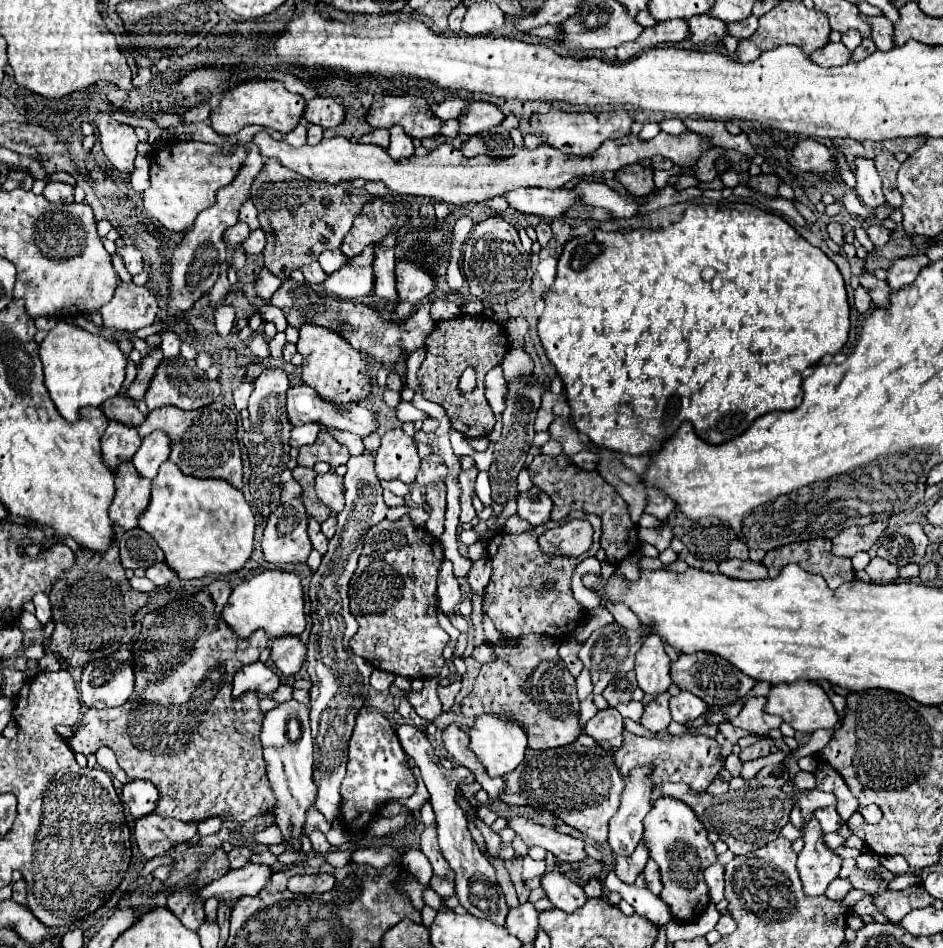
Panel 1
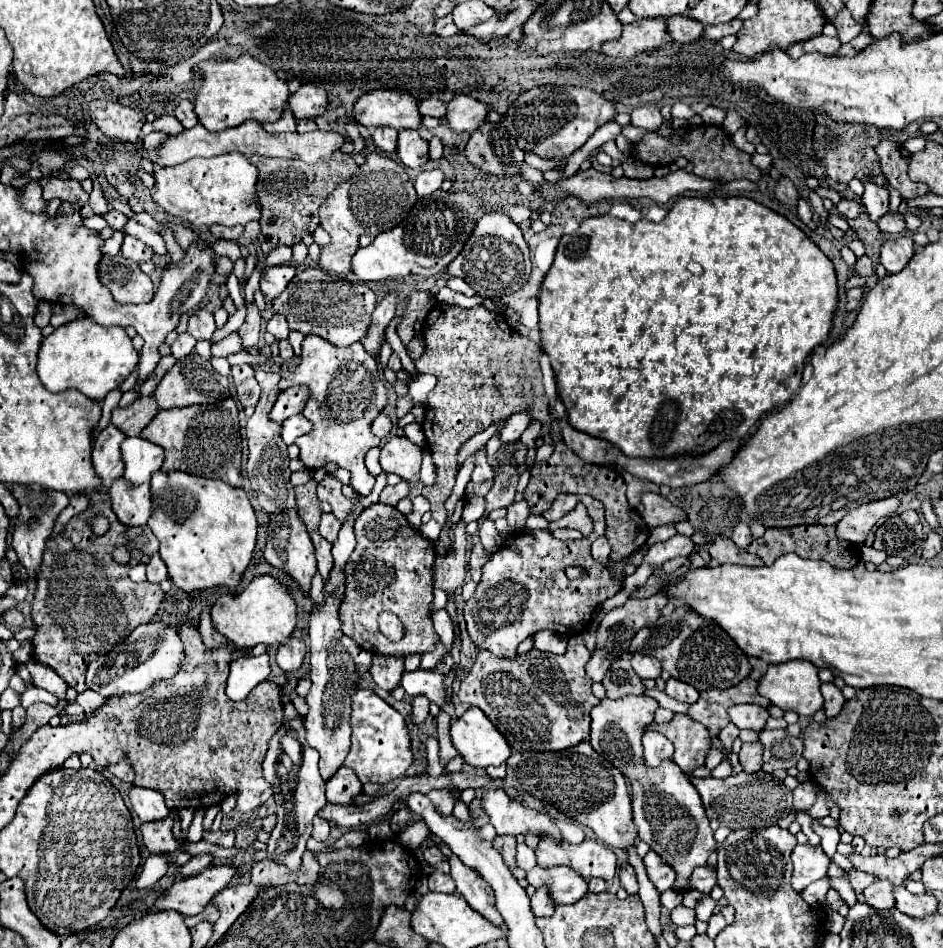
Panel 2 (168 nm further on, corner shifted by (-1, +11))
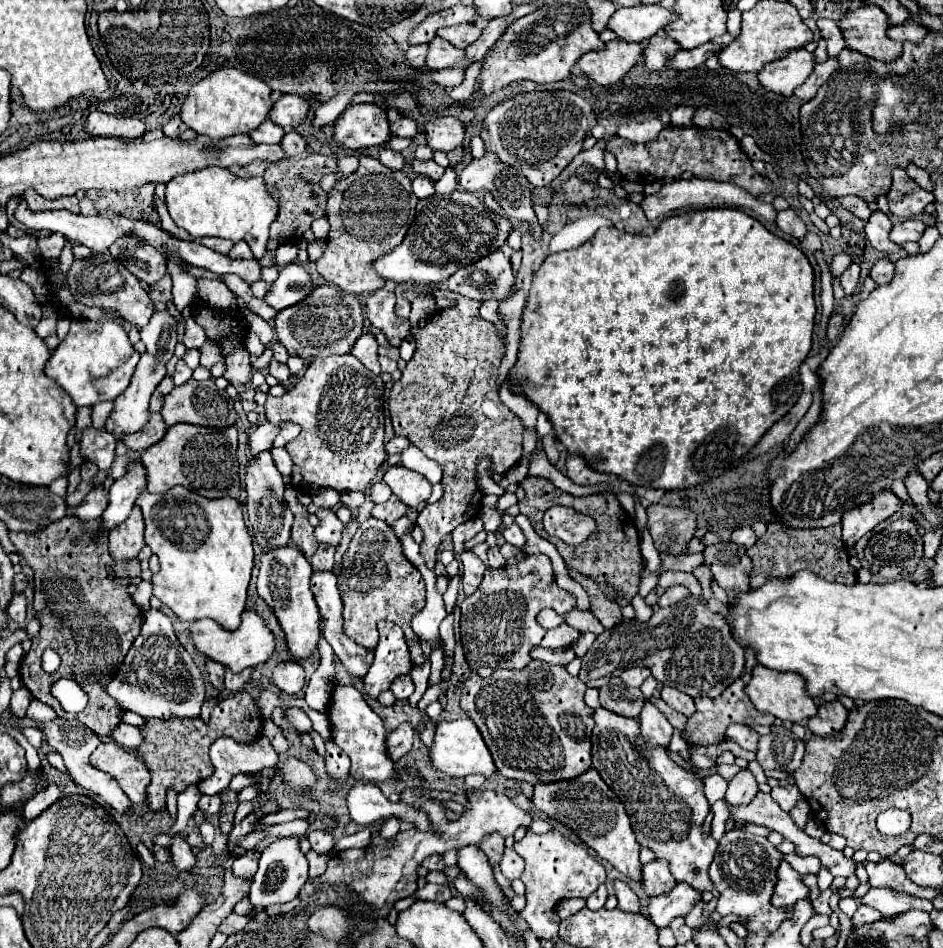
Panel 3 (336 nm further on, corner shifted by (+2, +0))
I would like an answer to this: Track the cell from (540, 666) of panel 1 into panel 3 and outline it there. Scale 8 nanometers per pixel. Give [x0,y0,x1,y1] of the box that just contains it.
[462,660,594,786]

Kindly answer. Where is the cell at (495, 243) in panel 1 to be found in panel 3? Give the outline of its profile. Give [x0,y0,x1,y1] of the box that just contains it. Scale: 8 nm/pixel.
[442,250,512,302]

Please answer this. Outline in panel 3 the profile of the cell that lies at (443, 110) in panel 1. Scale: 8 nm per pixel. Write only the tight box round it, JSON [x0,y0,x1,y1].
[392,118,418,138]

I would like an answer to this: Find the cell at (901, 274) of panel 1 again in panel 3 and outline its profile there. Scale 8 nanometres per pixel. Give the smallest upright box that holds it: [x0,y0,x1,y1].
[870,258,894,286]

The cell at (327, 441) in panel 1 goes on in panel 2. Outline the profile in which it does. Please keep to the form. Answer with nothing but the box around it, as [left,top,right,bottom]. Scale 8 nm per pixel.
[279,333,387,495]

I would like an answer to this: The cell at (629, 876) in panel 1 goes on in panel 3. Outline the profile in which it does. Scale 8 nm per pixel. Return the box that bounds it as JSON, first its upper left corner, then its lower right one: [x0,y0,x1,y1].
[614,880,640,914]

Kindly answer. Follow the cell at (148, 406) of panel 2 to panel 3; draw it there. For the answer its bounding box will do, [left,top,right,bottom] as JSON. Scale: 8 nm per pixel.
[122,414,168,452]

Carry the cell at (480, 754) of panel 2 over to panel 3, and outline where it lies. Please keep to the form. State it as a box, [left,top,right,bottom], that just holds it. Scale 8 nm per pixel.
[428,718,496,778]

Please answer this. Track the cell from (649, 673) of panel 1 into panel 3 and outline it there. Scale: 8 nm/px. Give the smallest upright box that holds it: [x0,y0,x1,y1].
[620,666,650,688]

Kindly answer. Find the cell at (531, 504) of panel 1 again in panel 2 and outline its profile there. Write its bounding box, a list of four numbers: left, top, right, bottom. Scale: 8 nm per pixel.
[507,499,529,531]

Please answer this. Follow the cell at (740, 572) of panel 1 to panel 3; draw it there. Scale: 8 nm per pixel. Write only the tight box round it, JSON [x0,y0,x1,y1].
[704,542,752,596]

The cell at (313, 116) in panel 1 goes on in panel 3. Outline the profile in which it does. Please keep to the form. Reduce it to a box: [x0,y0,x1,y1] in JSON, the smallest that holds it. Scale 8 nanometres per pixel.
[270,94,310,128]

